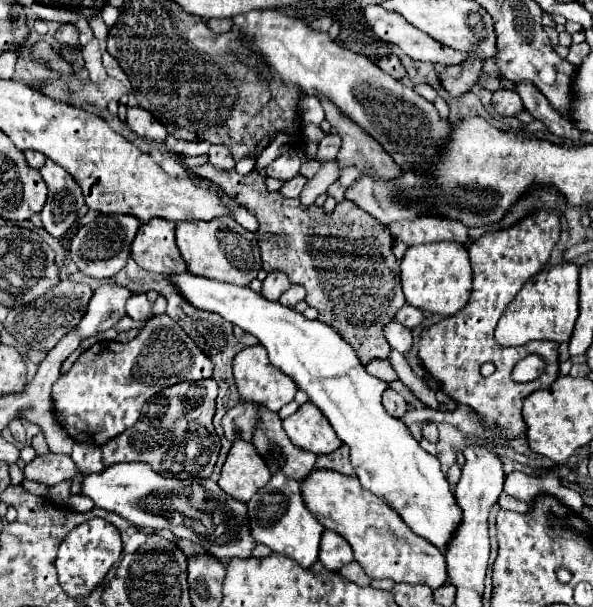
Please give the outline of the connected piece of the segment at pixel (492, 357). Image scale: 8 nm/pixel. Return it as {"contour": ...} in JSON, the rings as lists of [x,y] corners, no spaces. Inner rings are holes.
{"contour":[[[536,209],[512,227],[486,233],[480,239],[476,239],[468,247],[474,269],[474,289],[466,309],[462,309],[462,313],[450,319],[446,317],[440,323],[422,329],[420,333],[418,357],[424,369],[438,381],[440,389],[448,397],[468,405],[488,433],[498,433],[506,441],[526,435],[528,427],[520,415],[522,399],[538,389],[548,389],[558,379],[558,343],[530,341],[522,346],[500,347],[494,341],[494,329],[502,311],[522,289],[526,279],[544,269],[554,245],[560,239],[560,231],[562,223],[558,211]],[[530,353],[538,353],[546,359],[544,375],[530,383],[514,383],[510,377],[512,367]],[[488,361],[496,365],[496,371],[484,377],[480,373],[480,367]]]}

